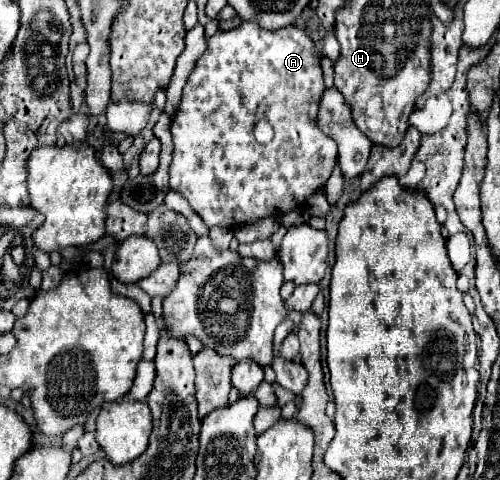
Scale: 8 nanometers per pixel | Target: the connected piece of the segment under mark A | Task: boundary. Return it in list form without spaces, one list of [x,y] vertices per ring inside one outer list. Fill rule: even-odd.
[[[240,22],[238,28],[234,30],[220,30],[218,34],[214,34],[208,40],[208,48],[204,50],[204,54],[198,58],[194,72],[190,74],[186,86],[184,86],[184,94],[182,94],[182,102],[178,106],[178,112],[174,116],[174,122],[170,126],[172,132],[172,140],[174,140],[174,156],[172,156],[172,164],[170,164],[170,190],[184,196],[188,200],[188,204],[192,206],[192,210],[204,220],[204,224],[208,228],[212,226],[226,226],[226,228],[236,228],[242,224],[252,224],[260,218],[268,218],[268,216],[280,216],[292,208],[304,206],[308,196],[314,194],[316,190],[324,188],[326,180],[332,174],[334,162],[336,162],[336,144],[334,140],[330,140],[328,136],[324,136],[318,128],[316,128],[316,114],[318,114],[318,100],[324,92],[324,80],[322,80],[322,68],[320,68],[320,52],[314,48],[312,40],[306,36],[304,30],[296,28],[296,26],[286,26],[282,30],[276,32],[266,32],[262,28],[258,28],[258,24],[254,22]],[[266,120],[270,122],[272,130],[274,130],[274,138],[266,144],[260,144],[254,138],[254,126],[256,122]]]

